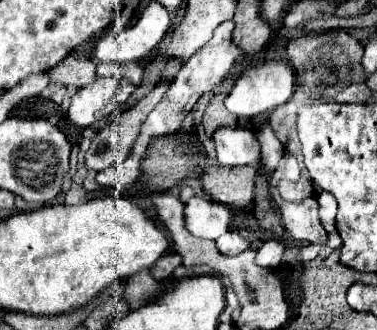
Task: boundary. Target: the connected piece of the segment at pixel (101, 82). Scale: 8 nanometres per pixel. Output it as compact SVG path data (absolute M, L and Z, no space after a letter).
M98 77L88 87L76 91L70 101L68 119L78 127L90 127L94 121L108 117L118 105L126 103L134 89L136 87L126 79Z

